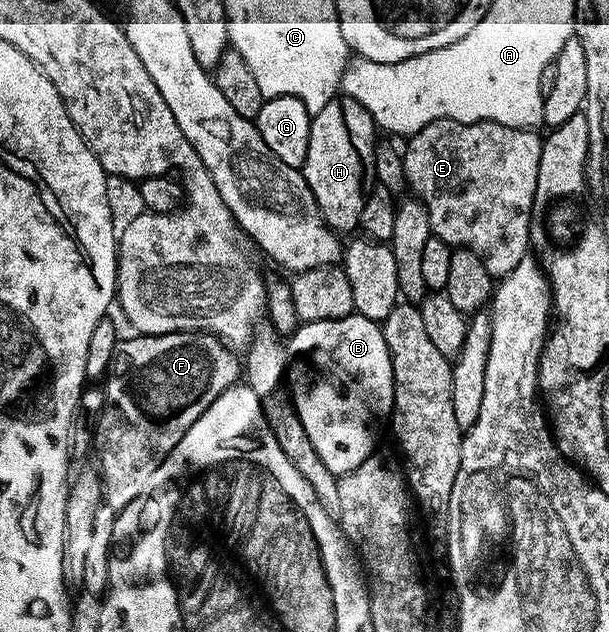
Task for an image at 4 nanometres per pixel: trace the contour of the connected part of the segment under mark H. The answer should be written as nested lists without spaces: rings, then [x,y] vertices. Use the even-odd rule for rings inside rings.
[[[337,96],[311,119],[309,152],[303,165],[303,175],[319,205],[328,226],[336,232],[359,226],[362,208],[369,193],[367,181],[372,181],[377,127],[366,108],[355,99]]]

